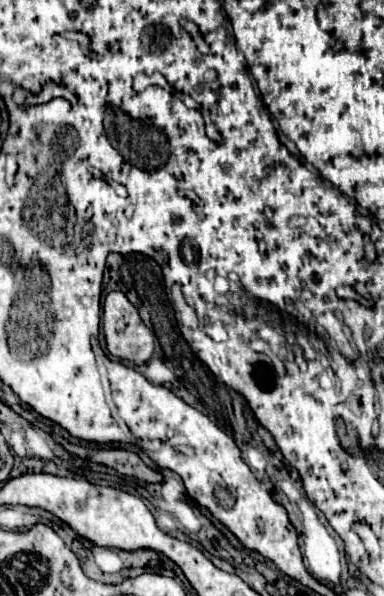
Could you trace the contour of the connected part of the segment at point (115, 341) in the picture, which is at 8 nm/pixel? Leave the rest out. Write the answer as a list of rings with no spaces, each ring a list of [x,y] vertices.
[[[109,292],[103,302],[103,332],[107,340],[107,348],[113,356],[131,360],[137,366],[145,364],[153,354],[156,337],[151,328],[143,324],[143,320],[137,314],[137,308],[127,300],[123,292]]]

